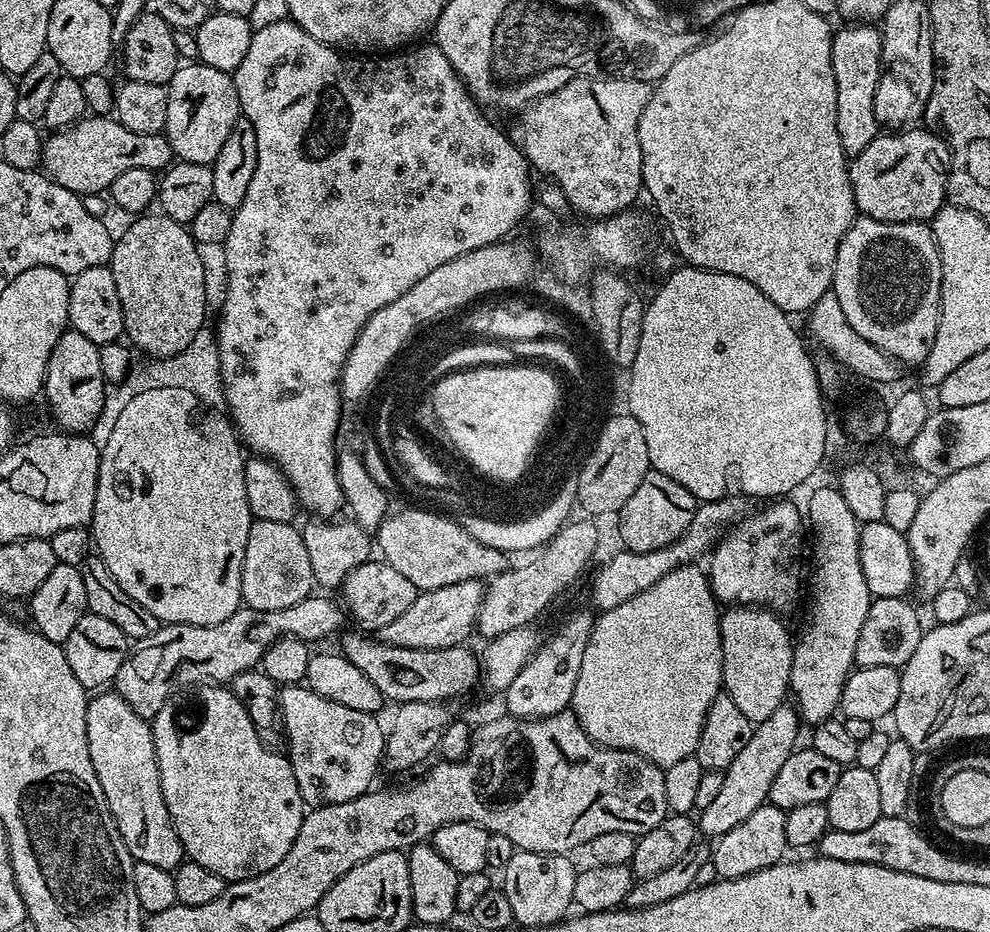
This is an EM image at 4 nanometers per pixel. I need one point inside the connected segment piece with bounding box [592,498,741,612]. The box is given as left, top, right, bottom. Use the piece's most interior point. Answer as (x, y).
(628, 573)

